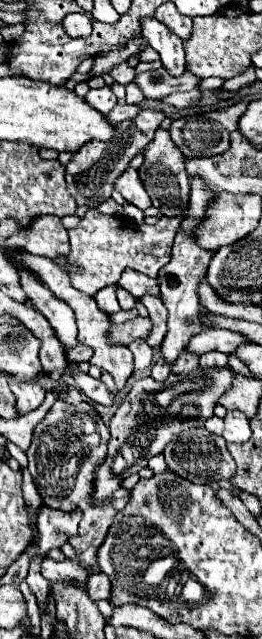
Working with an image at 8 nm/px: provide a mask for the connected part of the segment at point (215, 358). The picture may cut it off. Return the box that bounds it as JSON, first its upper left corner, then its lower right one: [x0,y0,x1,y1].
[201,351,229,369]

